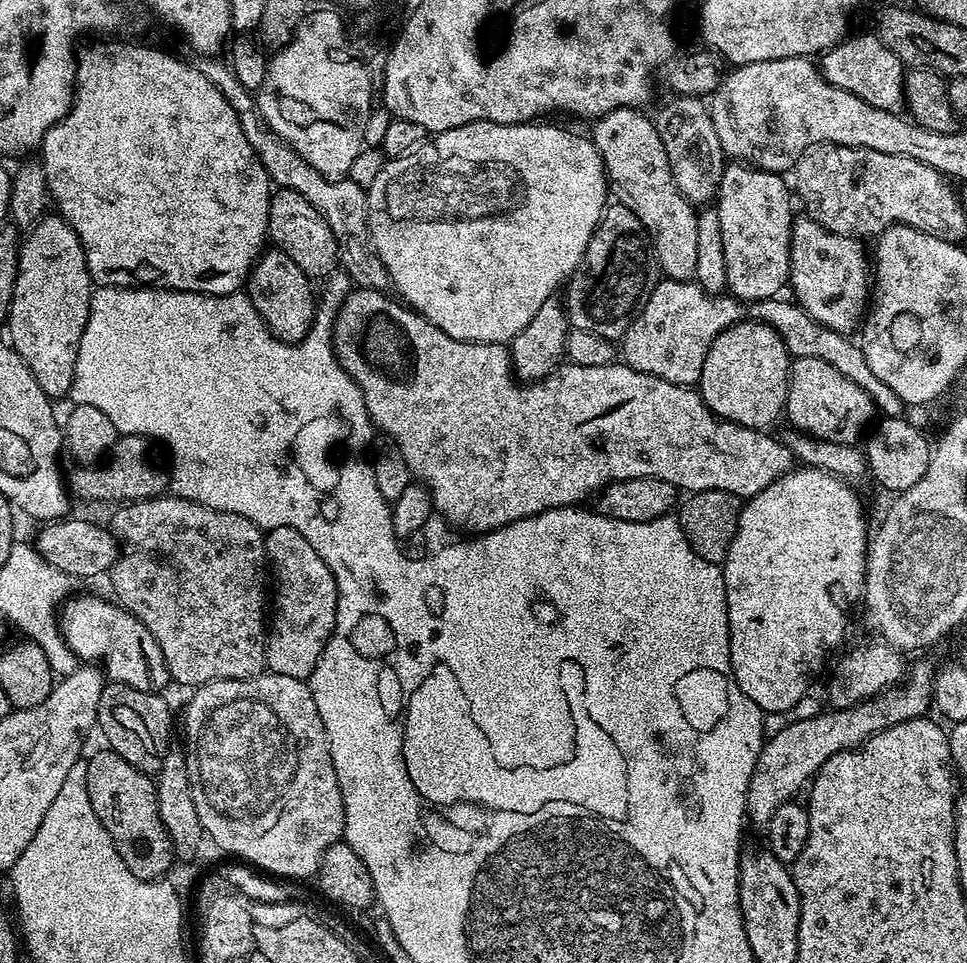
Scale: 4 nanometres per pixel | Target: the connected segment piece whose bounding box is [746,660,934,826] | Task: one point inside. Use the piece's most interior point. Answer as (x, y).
(788, 760)

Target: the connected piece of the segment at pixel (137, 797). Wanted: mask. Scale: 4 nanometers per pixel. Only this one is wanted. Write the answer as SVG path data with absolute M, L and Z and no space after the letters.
M103 750L86 760L86 794L90 794L90 806L98 814L98 822L106 826L106 834L114 842L122 862L130 866L130 874L143 880L159 880L167 877L172 868L174 853L172 843L162 826L158 814L156 781L151 775L126 762L117 752Z

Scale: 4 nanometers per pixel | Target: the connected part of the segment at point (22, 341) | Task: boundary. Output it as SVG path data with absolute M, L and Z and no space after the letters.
M46 214L34 227L27 229L20 242L20 265L14 298L8 307L6 336L12 349L20 355L22 362L26 362L30 374L34 374L34 382L42 386L49 398L67 397L72 391L72 383L76 377L74 366L78 358L78 342L82 342L82 330L86 330L86 322L90 318L93 291L92 275L88 273L82 242L63 216Z

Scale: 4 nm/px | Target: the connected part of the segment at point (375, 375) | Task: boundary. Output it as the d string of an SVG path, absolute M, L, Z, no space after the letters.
M353 287L342 302L332 327L332 348L336 351L338 362L346 374L362 390L362 398L366 402L366 410L373 425L385 432L387 439L395 444L402 454L409 473L428 489L433 509L444 520L449 520L456 528L465 528L468 534L483 534L496 528L506 526L515 520L545 512L551 508L567 508L580 506L587 496L595 497L608 484L617 484L619 480L630 478L662 478L662 482L670 482L677 490L685 493L705 492L706 490L722 490L733 492L741 498L757 496L766 486L770 486L779 476L784 476L794 464L791 450L783 439L767 436L764 430L747 428L729 420L723 420L708 409L706 402L700 397L695 387L666 382L662 378L654 378L650 374L642 374L623 362L613 362L606 366L578 366L571 362L561 363L546 379L539 382L521 382L516 379L512 370L512 358L509 349L503 344L475 344L473 340L455 340L450 338L438 326L430 323L425 316L412 311L407 304L399 299L384 296L378 288Z

